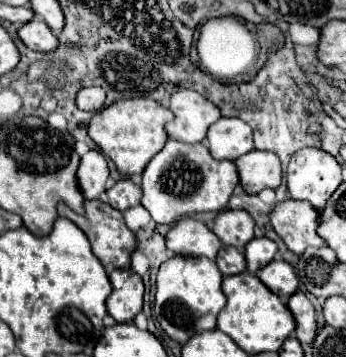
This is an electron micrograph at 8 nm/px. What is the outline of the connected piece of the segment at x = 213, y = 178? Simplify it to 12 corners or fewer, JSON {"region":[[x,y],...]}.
{"region":[[169,139],[141,205],[167,225],[225,209],[239,175],[203,143]]}

